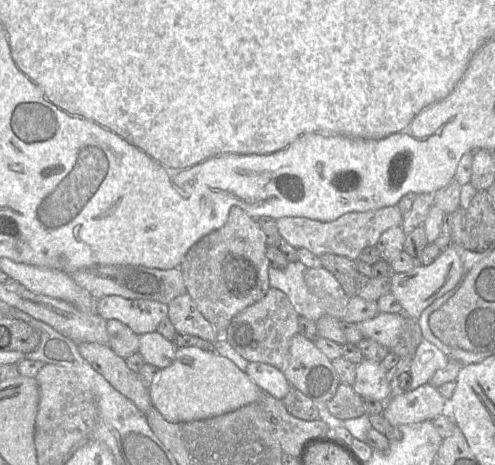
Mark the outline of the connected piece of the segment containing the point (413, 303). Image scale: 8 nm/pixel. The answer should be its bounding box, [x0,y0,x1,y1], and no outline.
[390,246,466,320]

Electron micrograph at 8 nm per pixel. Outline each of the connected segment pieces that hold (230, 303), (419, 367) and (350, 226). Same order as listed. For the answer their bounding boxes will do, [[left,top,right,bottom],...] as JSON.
[[179,206,270,337],[409,339,449,391],[275,205,403,261]]

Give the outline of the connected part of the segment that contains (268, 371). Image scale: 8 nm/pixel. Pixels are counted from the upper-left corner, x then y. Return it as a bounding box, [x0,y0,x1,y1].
[246,362,291,400]

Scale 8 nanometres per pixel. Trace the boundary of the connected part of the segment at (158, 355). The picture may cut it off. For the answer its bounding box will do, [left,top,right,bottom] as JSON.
[138,332,176,369]

